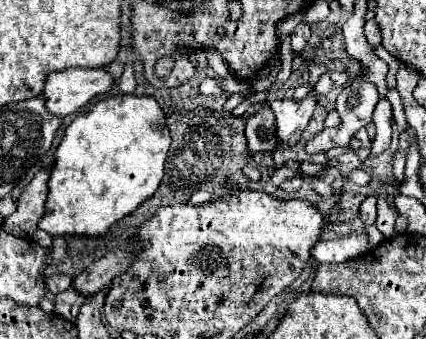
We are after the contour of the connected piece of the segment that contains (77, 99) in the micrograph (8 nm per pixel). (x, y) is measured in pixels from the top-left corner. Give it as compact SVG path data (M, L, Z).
M65 69L49 73L41 97L45 99L45 109L63 119L79 111L93 97L107 93L111 85L113 77L105 69Z

